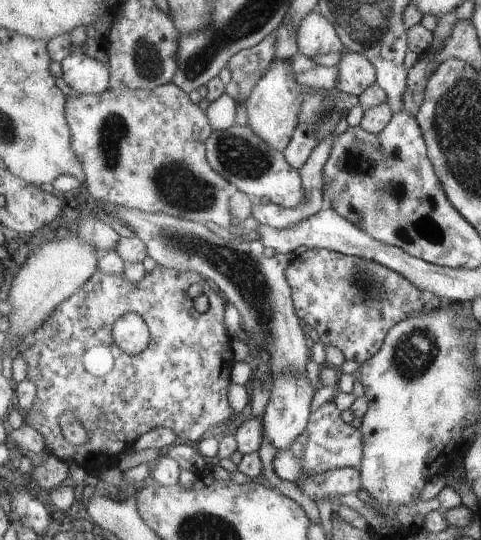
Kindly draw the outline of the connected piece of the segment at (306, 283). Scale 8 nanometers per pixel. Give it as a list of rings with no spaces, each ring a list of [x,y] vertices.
[[[305,249],[289,264],[286,276],[292,287],[294,306],[299,317],[317,333],[325,345],[337,347],[345,359],[351,359],[360,366],[375,357],[383,347],[386,337],[399,322],[430,307],[428,293],[411,283],[403,274],[382,263],[359,256],[350,256],[335,250]]]

